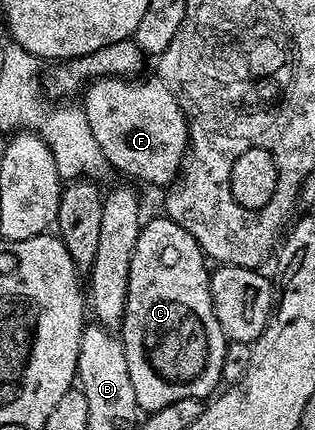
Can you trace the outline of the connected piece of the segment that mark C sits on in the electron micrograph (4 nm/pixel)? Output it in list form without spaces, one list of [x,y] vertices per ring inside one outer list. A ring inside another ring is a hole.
[[[148,218],[142,224],[137,249],[133,249],[133,261],[129,261],[129,293],[121,338],[129,377],[133,380],[133,393],[137,393],[137,405],[144,412],[165,409],[165,405],[173,405],[173,401],[203,401],[216,394],[222,380],[222,362],[225,361],[229,340],[217,322],[217,313],[213,313],[208,260],[195,238],[172,219]]]

